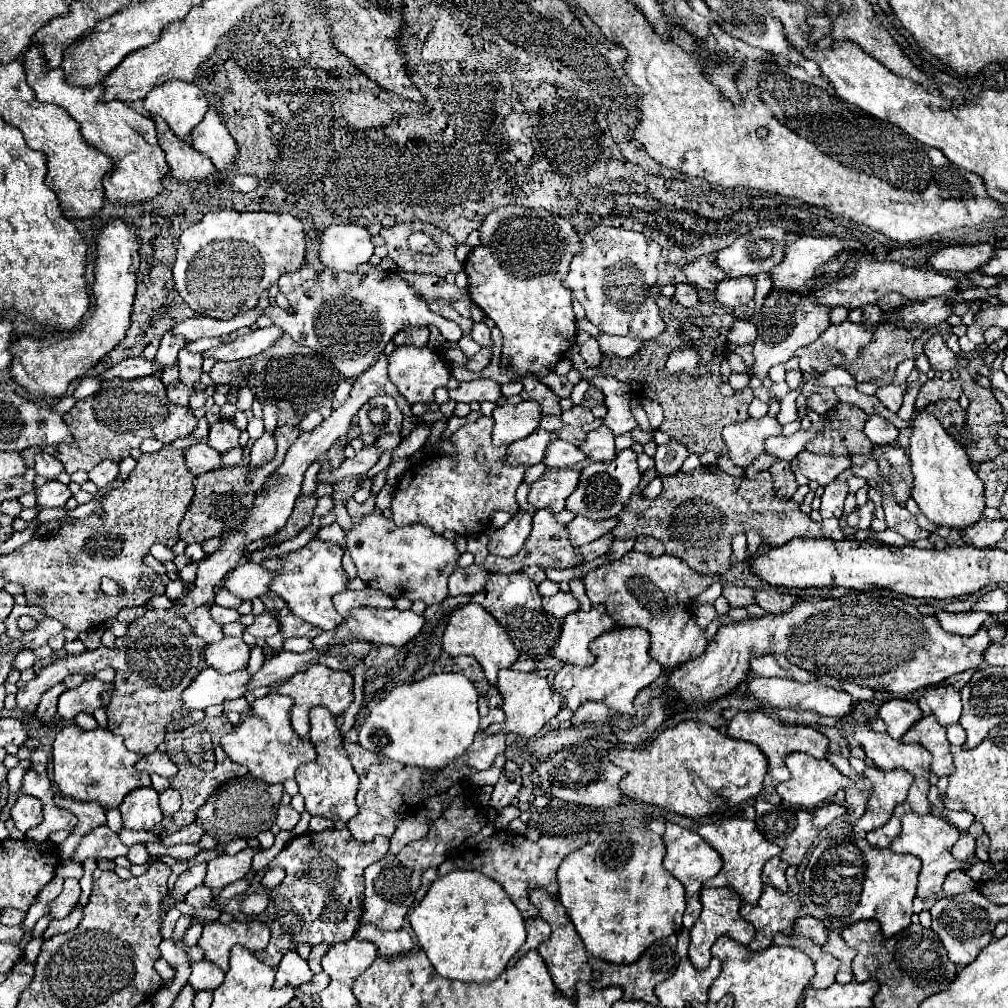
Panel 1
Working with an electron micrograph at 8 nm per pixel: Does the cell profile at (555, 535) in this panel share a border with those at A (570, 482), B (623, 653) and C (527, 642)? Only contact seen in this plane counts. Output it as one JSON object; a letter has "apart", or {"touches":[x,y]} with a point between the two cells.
{"A":{"touches":[546,507]},"B":"apart","C":{"touches":[506,574]}}

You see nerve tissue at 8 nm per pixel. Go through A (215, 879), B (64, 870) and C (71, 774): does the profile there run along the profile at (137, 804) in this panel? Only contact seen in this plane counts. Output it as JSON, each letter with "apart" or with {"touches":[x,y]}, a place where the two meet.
{"A":"apart","B":"apart","C":{"touches":[131,791]}}

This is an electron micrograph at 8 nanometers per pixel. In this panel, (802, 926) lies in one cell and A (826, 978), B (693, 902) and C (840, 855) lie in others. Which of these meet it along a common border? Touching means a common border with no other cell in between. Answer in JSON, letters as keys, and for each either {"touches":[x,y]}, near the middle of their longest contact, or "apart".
{"A":{"touches":[807,937]},"B":"apart","C":{"touches":[819,920]}}

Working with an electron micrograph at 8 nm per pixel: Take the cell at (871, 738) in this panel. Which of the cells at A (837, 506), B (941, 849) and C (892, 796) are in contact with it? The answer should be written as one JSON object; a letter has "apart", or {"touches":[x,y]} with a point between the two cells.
{"A":"apart","B":{"touches":[920,813]},"C":{"touches":[903,769]}}

